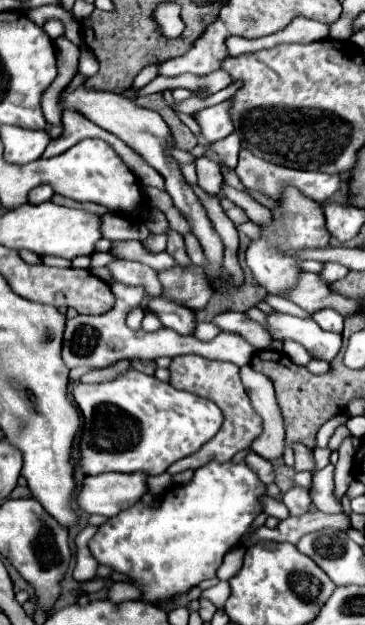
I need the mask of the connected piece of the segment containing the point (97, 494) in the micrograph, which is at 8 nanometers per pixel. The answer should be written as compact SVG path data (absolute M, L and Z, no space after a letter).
M104 472L86 476L76 492L78 508L88 514L102 514L106 518L132 506L146 492L146 474Z

